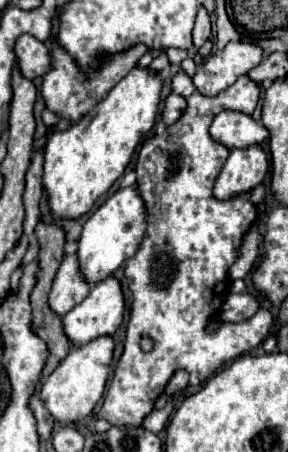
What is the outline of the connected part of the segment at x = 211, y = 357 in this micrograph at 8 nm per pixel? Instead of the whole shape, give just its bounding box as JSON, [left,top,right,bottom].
[98,76,272,426]

